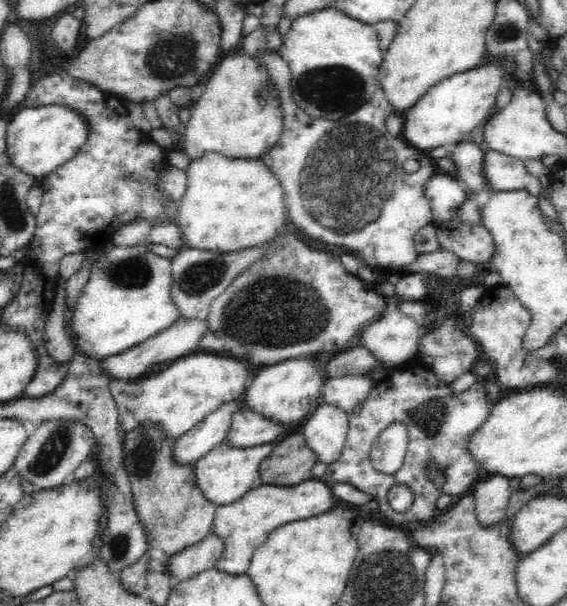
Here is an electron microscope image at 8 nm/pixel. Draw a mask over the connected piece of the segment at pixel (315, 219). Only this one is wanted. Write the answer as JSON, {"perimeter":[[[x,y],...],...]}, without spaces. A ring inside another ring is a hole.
{"perimeter":[[[266,49],[261,55],[265,68],[269,70],[269,82],[277,88],[283,111],[283,131],[279,141],[260,159],[273,171],[283,186],[283,199],[288,215],[288,222],[307,237],[319,239],[329,245],[339,245],[355,254],[361,263],[377,272],[389,268],[400,268],[413,263],[419,255],[413,236],[425,225],[433,223],[432,205],[424,196],[424,183],[441,170],[429,153],[418,153],[403,137],[394,138],[387,129],[388,118],[396,114],[396,110],[387,99],[381,87],[373,97],[350,115],[343,119],[327,120],[311,117],[298,107],[291,94],[291,68],[289,62],[278,52]],[[407,159],[419,161],[419,169],[414,173],[403,170]]]}

